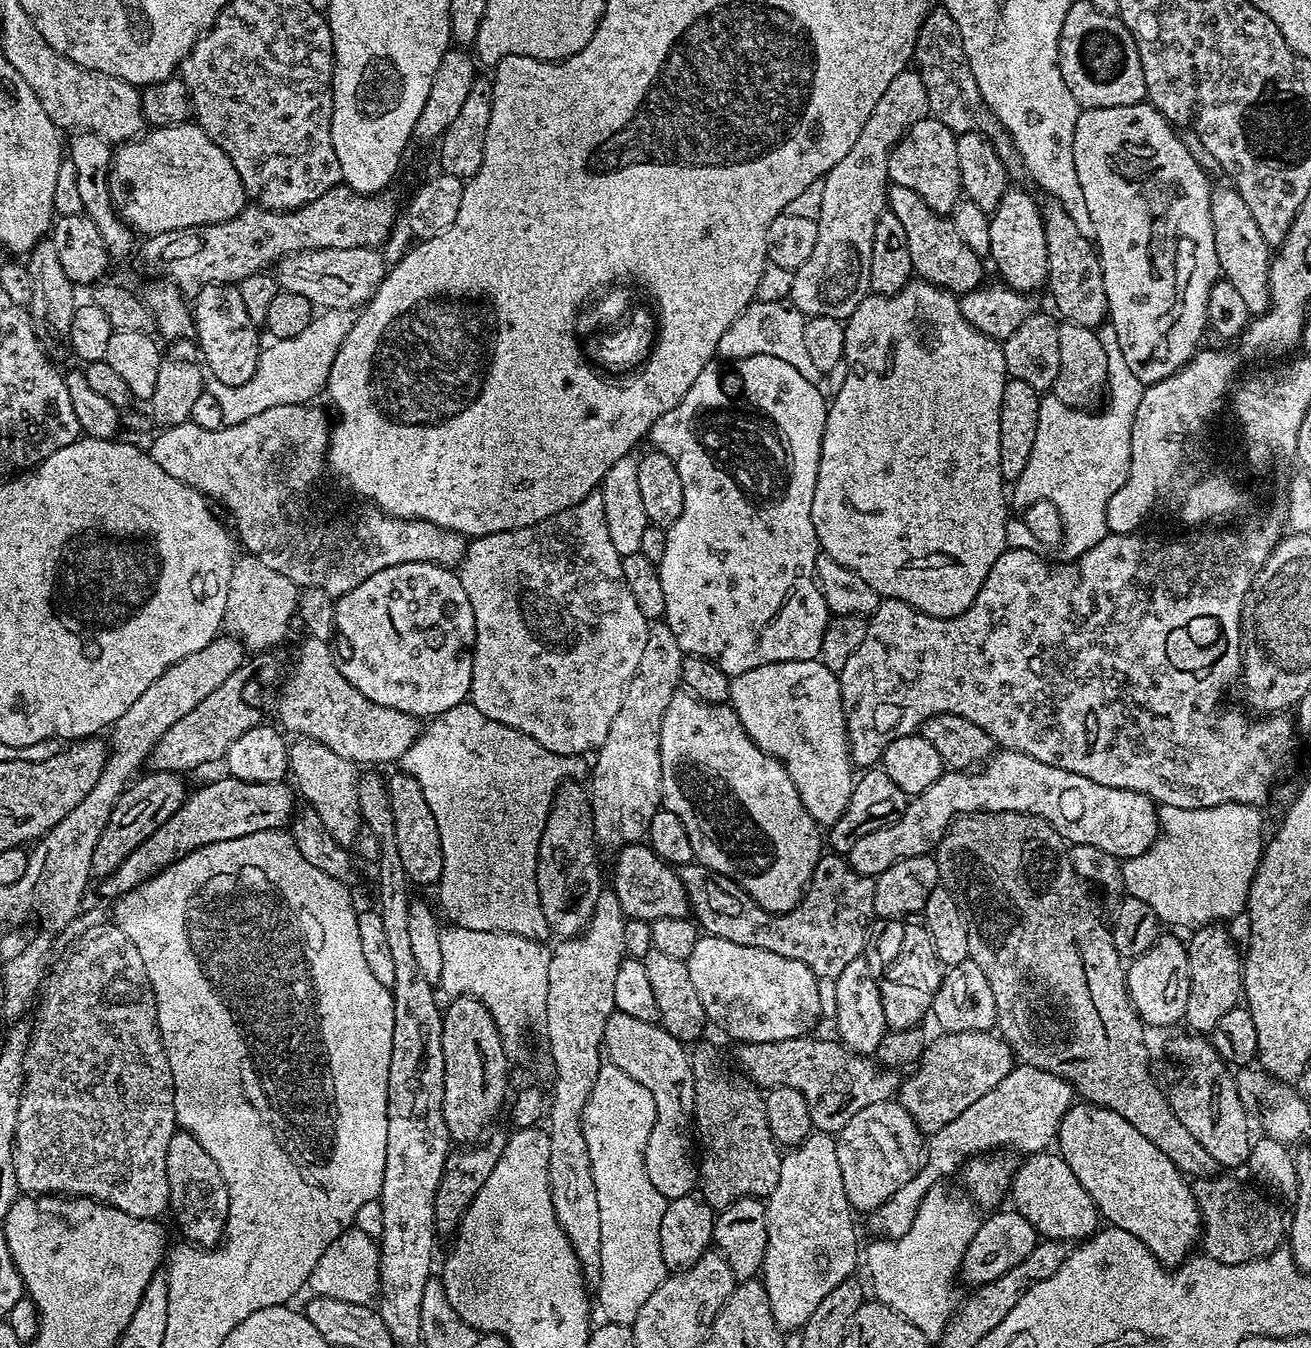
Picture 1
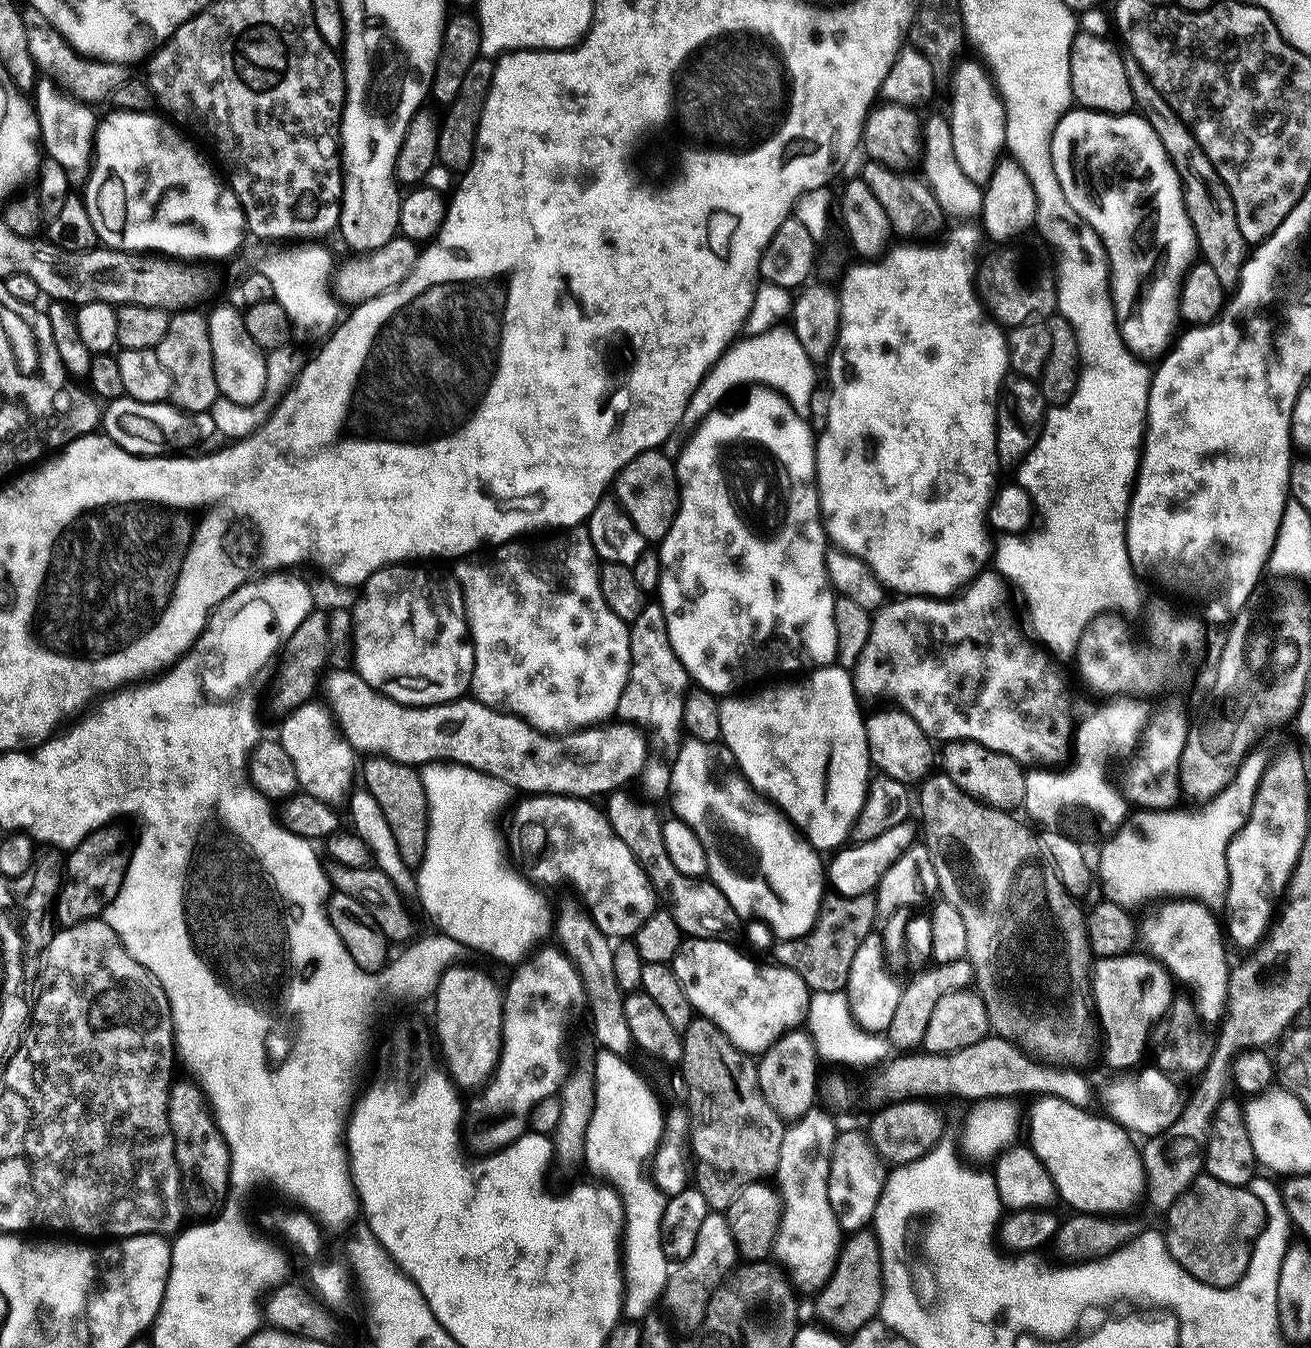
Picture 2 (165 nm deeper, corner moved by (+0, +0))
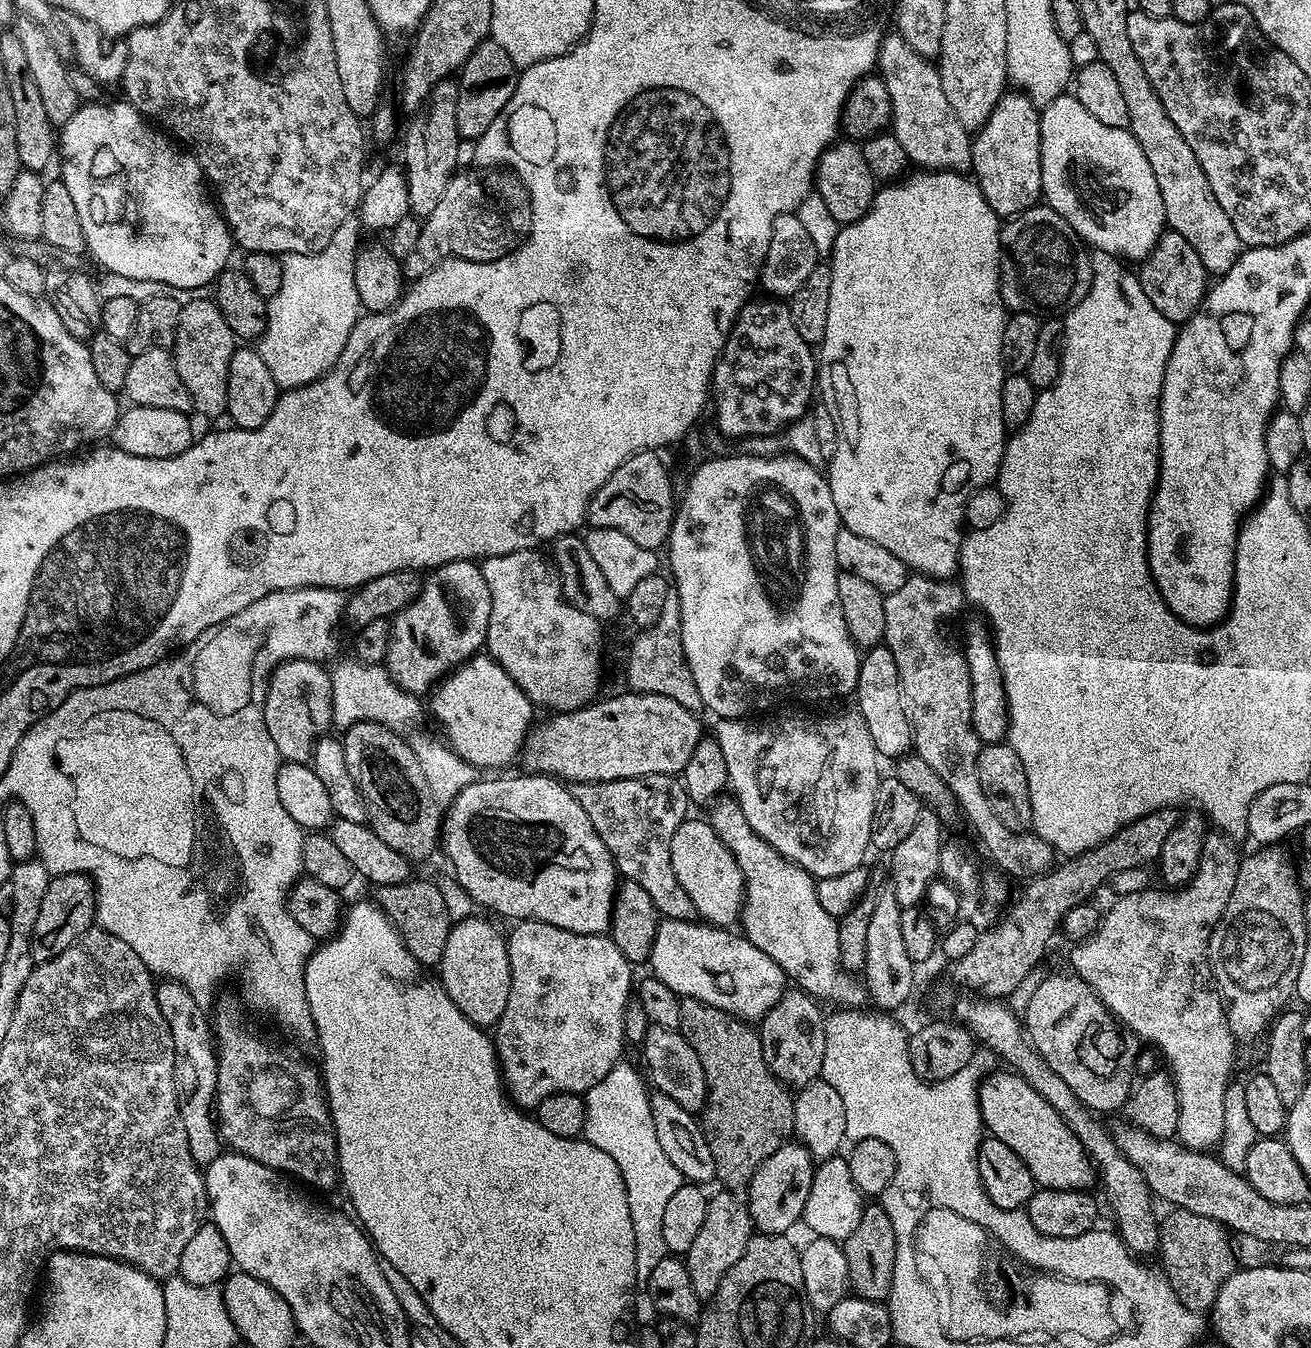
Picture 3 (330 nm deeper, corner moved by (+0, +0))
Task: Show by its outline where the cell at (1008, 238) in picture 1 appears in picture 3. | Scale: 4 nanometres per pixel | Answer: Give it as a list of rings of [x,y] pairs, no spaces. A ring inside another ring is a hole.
[[[1019,90],[1005,91],[994,106],[990,118],[975,133],[972,145],[971,175],[982,190],[990,210],[1001,218],[1018,218],[1023,212],[1037,207],[1042,193],[1042,162],[1040,161],[1040,112],[1029,96]]]

